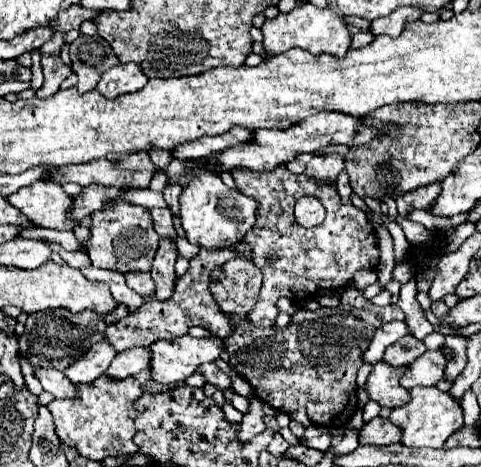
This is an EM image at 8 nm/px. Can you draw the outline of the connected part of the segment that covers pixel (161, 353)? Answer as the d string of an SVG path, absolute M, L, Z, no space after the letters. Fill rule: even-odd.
M180 336L172 340L156 340L150 344L150 378L158 384L184 382L186 376L194 374L196 366L214 362L224 350L220 338L192 338Z

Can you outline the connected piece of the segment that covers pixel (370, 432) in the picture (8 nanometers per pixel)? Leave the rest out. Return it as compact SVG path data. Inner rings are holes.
M380 416L372 418L360 430L360 444L390 446L390 444L396 444L396 442L400 442L400 428L394 426L390 420L384 420Z

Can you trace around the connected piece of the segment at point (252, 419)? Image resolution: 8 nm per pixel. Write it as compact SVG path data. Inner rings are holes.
M252 398L252 400L250 400L250 412L244 416L236 440L248 442L248 440L252 440L256 434L264 432L264 430L266 430L266 424L262 422L262 416L264 416L264 412L262 412L262 402L256 400L256 398Z

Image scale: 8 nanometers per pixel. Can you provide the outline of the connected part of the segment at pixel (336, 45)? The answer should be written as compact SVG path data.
M304 4L302 8L294 8L288 14L278 14L276 18L266 18L262 24L262 46L266 50L266 56L278 56L288 52L290 48L300 48L310 54L332 54L336 58L344 56L350 48L352 34L348 30L348 24L344 22L342 14L330 10L330 8L316 8L312 4Z

